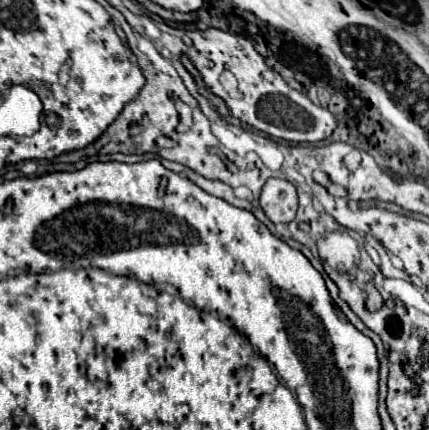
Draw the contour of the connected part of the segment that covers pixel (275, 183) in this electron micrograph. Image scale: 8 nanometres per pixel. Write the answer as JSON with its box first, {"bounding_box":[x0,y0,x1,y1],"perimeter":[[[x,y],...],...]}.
{"bounding_box":[260,178,298,224],"perimeter":[[[270,178],[260,194],[260,208],[274,224],[288,224],[298,210],[296,186],[282,178]]]}

